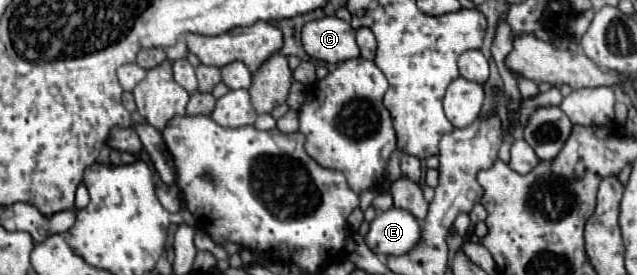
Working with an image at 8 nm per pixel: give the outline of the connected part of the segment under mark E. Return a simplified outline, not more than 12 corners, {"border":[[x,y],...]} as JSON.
{"border":[[391,207],[371,221],[365,241],[375,255],[403,255],[421,225]]}

